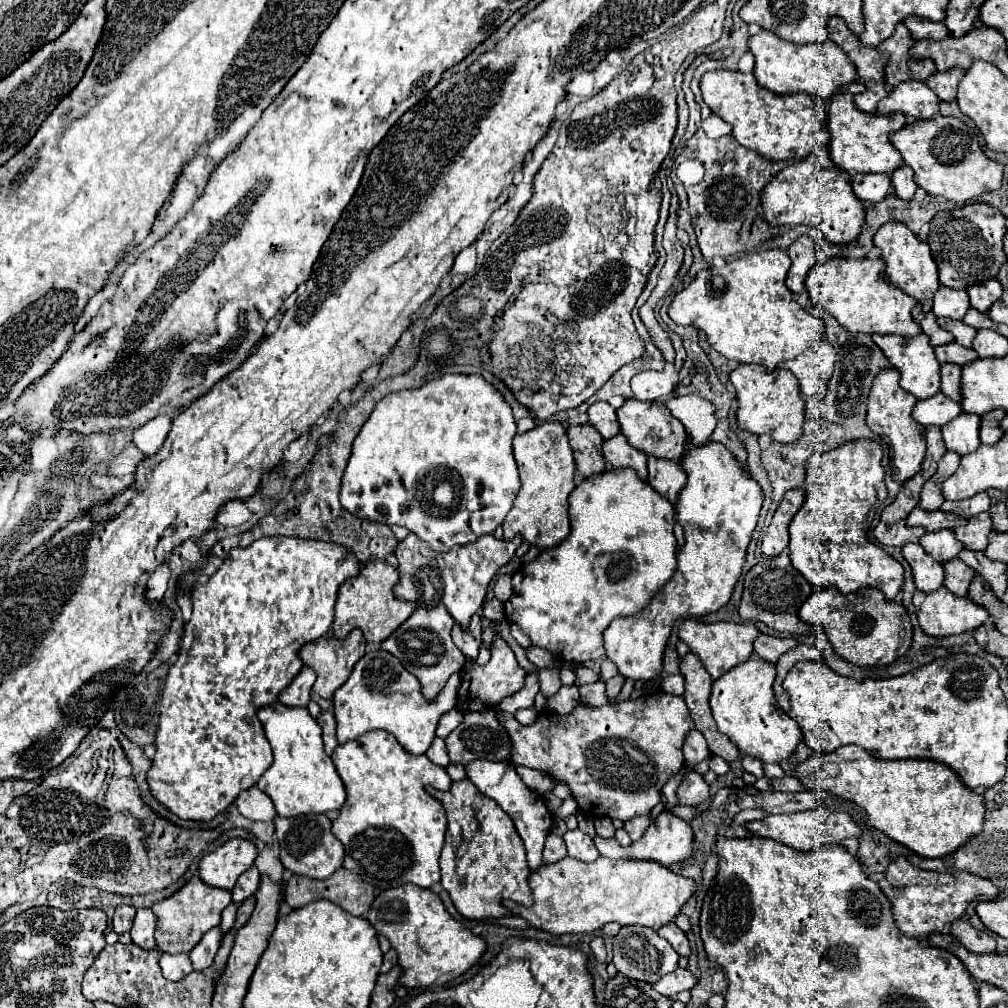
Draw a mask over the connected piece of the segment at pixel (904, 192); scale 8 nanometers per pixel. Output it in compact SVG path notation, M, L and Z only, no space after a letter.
M940 115L934 119L914 121L892 135L892 145L906 161L906 165L898 167L892 173L892 185L896 189L896 195L906 201L914 199L916 185L934 197L944 197L954 203L966 203L980 193L1000 189L1002 185L1002 165L986 157L986 153L980 149L976 133L956 117Z

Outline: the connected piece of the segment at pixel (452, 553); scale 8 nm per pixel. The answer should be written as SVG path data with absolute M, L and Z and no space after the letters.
M410 533L404 541L398 543L394 555L398 557L398 571L400 571L400 583L394 587L396 597L412 601L420 607L434 607L438 603L444 603L454 621L460 623L464 629L468 627L472 615L478 613L478 609L482 607L492 577L498 573L502 565L510 561L506 553L506 541L496 539L494 535L482 535L474 543L452 547L448 553L438 553L432 551L426 545L426 541Z

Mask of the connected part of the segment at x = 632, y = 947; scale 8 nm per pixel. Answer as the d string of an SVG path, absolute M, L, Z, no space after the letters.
M632 925L632 927L622 927L618 931L618 935L614 937L612 963L616 965L616 969L620 973L626 973L626 977L630 977L630 979L656 983L660 977L664 977L666 973L670 973L678 967L678 953L654 929L642 927L642 925Z

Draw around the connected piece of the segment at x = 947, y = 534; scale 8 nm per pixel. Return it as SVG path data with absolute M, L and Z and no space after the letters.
M950 529L926 533L920 539L920 545L940 563L946 563L946 561L954 559L964 549L964 545L960 545L960 541L956 541L954 531L950 531Z

